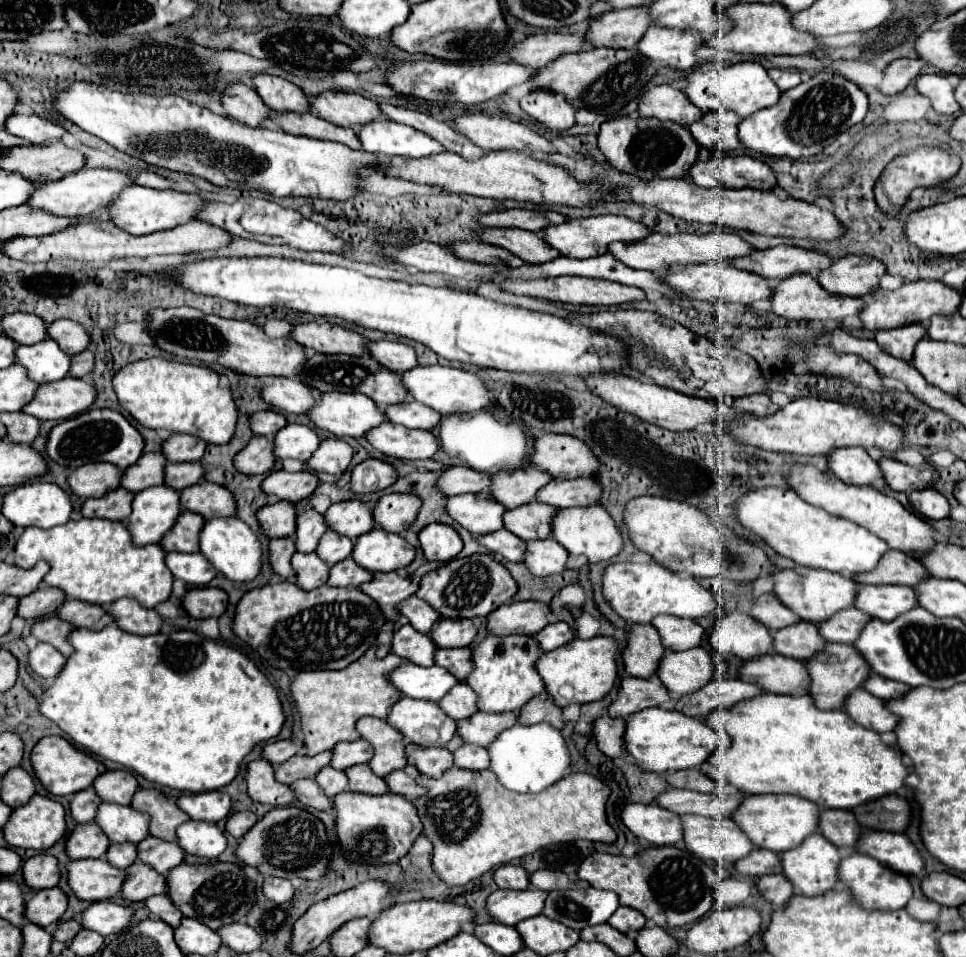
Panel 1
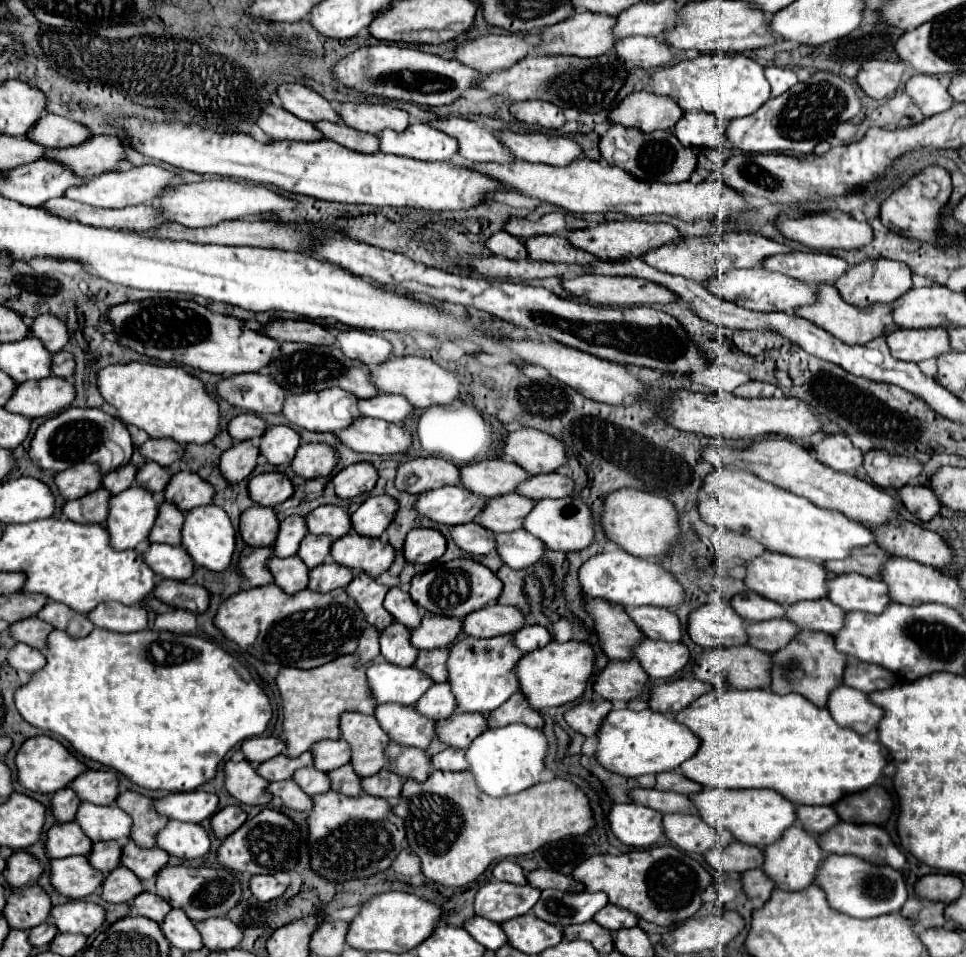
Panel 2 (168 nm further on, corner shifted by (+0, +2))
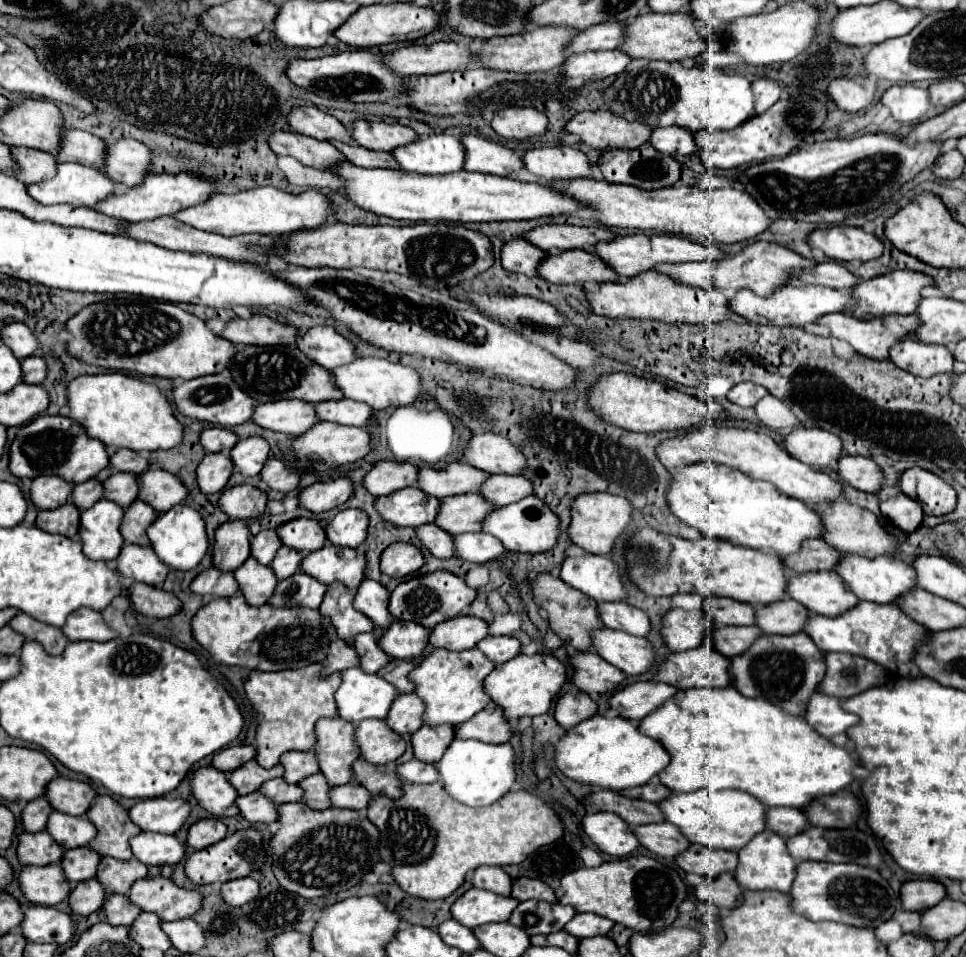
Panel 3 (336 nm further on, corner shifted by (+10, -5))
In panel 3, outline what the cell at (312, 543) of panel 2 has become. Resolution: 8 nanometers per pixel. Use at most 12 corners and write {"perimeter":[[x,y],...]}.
{"perimeter":[[282,546],[270,562],[278,580],[300,570],[304,554]]}

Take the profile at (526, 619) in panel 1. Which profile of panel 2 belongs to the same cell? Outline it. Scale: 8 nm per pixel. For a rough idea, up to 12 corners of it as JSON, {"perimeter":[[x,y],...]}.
{"perimeter":[[488,605],[462,619],[476,639],[510,635],[526,625],[516,607]]}

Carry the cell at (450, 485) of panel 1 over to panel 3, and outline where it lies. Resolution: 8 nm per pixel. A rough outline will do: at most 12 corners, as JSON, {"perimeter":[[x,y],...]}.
{"perimeter":[[376,462],[364,478],[374,496],[418,486],[420,468]]}

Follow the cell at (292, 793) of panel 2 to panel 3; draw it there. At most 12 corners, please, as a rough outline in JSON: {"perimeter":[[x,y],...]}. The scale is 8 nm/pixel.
{"perimeter":[[262,792],[236,800],[248,822],[276,822],[278,804]]}

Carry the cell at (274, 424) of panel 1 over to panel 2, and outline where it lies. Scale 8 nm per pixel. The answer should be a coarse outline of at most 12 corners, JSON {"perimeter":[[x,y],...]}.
{"perimeter":[[244,413],[228,423],[234,441],[256,439],[266,431],[266,423]]}

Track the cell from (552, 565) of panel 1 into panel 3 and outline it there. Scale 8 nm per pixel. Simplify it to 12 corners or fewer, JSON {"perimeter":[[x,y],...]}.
{"perimeter":[[486,532],[454,536],[458,558],[486,564],[508,554]]}

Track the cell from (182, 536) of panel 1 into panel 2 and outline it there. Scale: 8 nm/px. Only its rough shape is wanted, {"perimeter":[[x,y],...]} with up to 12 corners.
{"perimeter":[[172,503],[158,505],[148,535],[152,543],[180,545],[184,513]]}

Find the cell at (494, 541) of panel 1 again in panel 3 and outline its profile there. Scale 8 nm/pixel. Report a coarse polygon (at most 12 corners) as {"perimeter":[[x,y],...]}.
{"perimeter":[[436,524],[416,528],[422,544],[436,558],[454,558],[452,534]]}

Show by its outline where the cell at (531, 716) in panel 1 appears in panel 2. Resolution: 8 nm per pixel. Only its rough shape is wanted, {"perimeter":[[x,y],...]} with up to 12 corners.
{"perimeter":[[520,691],[486,715],[488,729],[544,725]]}

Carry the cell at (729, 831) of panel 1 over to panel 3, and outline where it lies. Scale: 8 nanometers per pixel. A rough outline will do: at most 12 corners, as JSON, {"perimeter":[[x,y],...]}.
{"perimeter":[[670,822],[638,826],[644,848],[676,858],[690,846]]}

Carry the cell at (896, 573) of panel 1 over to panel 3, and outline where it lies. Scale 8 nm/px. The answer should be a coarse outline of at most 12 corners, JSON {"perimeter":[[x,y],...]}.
{"perimeter":[[824,540],[784,558],[792,574],[836,570],[840,550]]}

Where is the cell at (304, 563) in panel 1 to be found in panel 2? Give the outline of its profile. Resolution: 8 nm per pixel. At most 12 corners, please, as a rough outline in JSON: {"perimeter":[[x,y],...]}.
{"perimeter":[[296,555],[270,559],[274,583],[286,593],[308,587]]}

